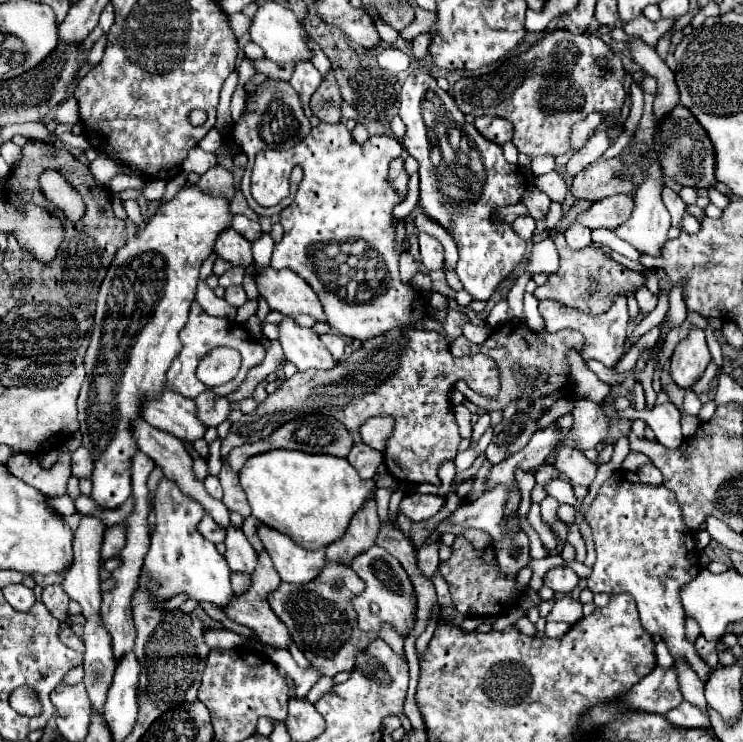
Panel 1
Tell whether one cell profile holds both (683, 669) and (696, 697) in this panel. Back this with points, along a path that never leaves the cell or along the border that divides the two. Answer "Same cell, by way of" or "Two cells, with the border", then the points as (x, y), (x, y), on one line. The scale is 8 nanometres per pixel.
Same cell, by way of (692, 683)

